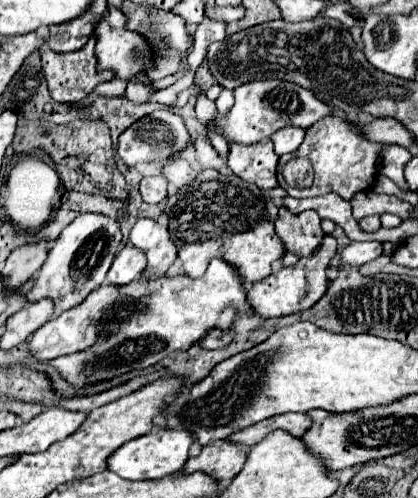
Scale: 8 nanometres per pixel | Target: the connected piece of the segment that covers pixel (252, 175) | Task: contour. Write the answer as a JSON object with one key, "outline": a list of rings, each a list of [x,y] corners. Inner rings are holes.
{"outline":[[[263,140],[257,144],[229,144],[227,166],[229,170],[246,182],[257,184],[261,190],[271,190],[277,186],[275,168],[279,156],[273,152],[273,142]]]}

